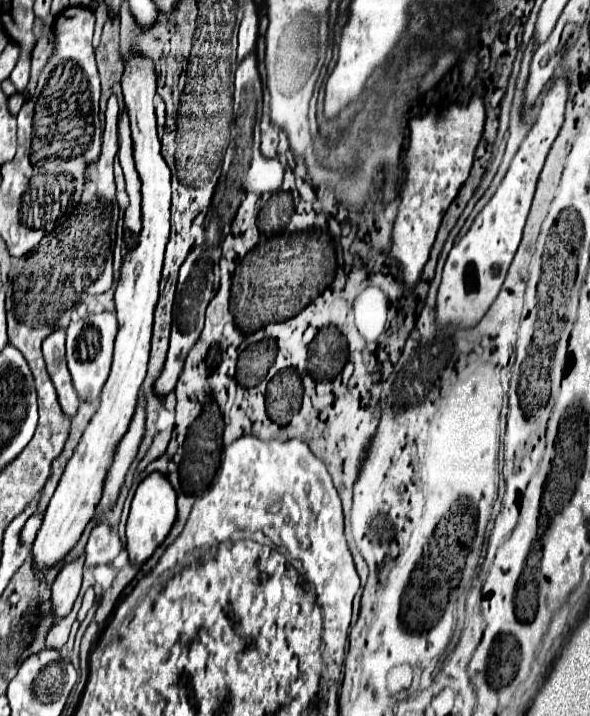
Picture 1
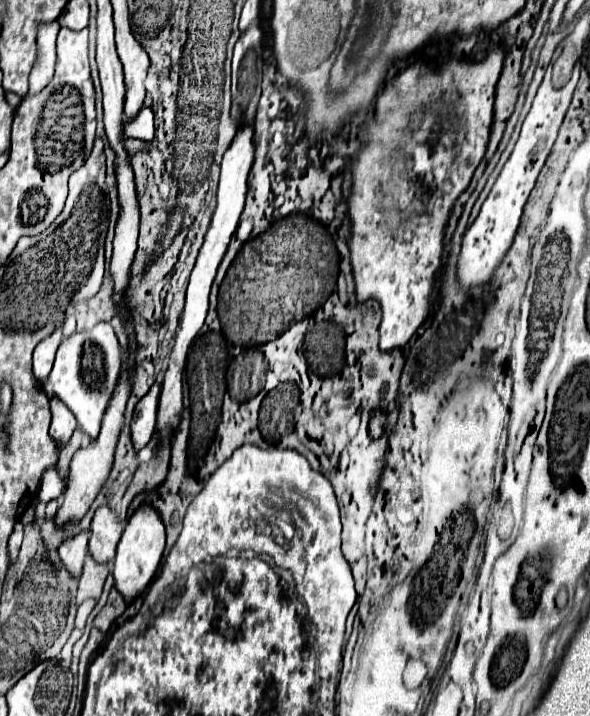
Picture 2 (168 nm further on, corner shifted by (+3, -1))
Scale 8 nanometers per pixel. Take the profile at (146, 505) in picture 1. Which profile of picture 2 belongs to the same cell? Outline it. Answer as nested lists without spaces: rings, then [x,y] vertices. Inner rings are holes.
[[[142,502],[124,528],[124,534],[118,544],[116,566],[114,566],[114,586],[120,590],[126,602],[132,602],[154,578],[162,560],[164,544],[166,544],[166,526],[162,522],[160,512],[152,504]]]

